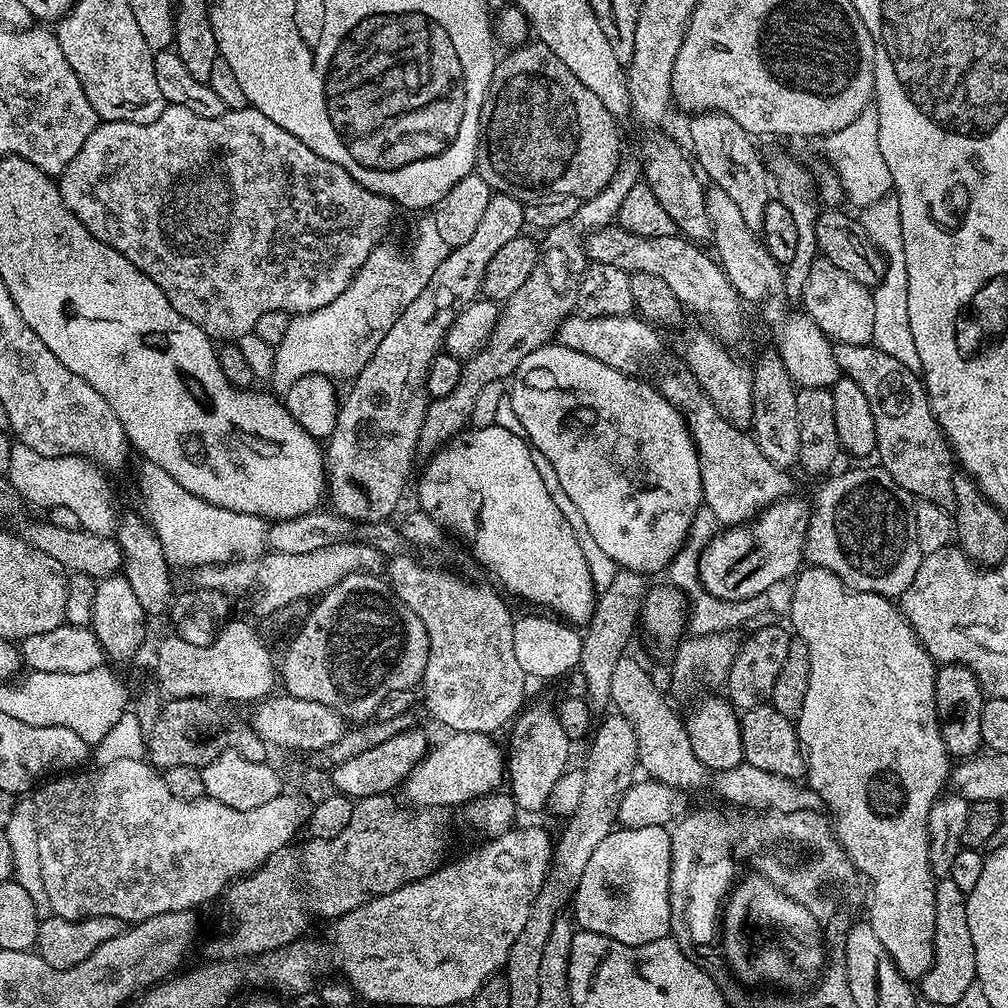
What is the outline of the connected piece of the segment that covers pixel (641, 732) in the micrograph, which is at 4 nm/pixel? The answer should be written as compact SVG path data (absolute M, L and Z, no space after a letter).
M637 660L635 664L628 664L628 668L620 668L620 676L616 676L616 696L624 692L632 704L628 708L636 708L632 716L640 716L636 720L634 730L640 747L639 767L644 768L653 780L660 780L663 784L674 786L681 790L698 788L708 774L702 762L698 762L698 754L694 754L694 746L690 746L690 738L685 721L668 705L666 697L660 693L658 685L652 681L652 676L647 672L645 665Z

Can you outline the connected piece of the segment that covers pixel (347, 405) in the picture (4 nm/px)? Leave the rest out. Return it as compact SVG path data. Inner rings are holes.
M494 194L490 198L490 202L486 202L486 210L482 210L482 218L478 222L478 226L472 228L470 238L462 246L451 249L448 257L434 270L434 278L430 278L430 282L426 282L426 290L416 292L414 302L410 302L410 306L406 306L406 310L402 310L402 314L398 318L398 322L394 322L394 326L390 326L390 330L386 334L386 338L382 338L382 342L378 342L378 350L374 350L374 354L366 362L366 366L362 366L362 370L354 377L352 383L352 393L340 405L340 413L336 415L336 425L331 436L326 441L326 496L332 505L331 511L337 516L344 517L345 520L357 521L362 524L378 523L387 521L400 504L400 499L404 496L404 487L408 484L408 475L412 472L412 459L417 459L418 438L422 432L422 422L426 418L426 410L430 403L428 395L428 372L432 369L432 363L436 357L441 355L442 349L445 347L445 340L449 332L451 324L458 318L464 308L474 303L481 295L484 285L484 275L486 274L486 266L490 266L490 258L494 258L494 254L498 254L498 250L502 250L502 246L506 246L506 242L513 240L515 236L521 235L525 231L524 222L524 204L511 194Z

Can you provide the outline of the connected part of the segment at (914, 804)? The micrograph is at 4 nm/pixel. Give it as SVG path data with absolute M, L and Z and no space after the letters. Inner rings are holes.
M808 566L803 569L795 577L792 588L792 624L791 627L796 627L795 635L804 643L810 658L810 670L808 671L808 685L806 686L806 702L802 702L802 710L800 715L796 717L794 723L796 725L796 732L800 736L800 745L803 752L807 757L807 773L806 780L808 780L807 787L813 793L817 792L818 795L824 799L823 807L831 813L831 821L835 824L836 836L841 842L846 854L853 860L853 864L857 871L864 876L870 885L870 899L866 907L866 922L874 930L874 934L878 934L878 942L882 942L882 946L886 946L886 950L890 954L890 958L898 966L900 973L905 976L909 982L919 981L930 970L932 959L934 958L934 902L936 901L936 886L938 883L937 877L932 875L932 867L930 866L930 846L928 845L928 819L930 818L930 810L934 806L934 802L940 799L942 793L945 791L946 785L950 780L950 757L946 746L942 742L942 734L940 733L940 719L936 717L936 669L938 667L935 660L932 659L931 654L922 646L922 642L916 636L916 631L912 628L911 620L904 617L904 613L900 611L899 607L889 597L879 596L873 592L853 592L851 588L847 588L840 579L834 574L830 574L830 570L825 568L818 568L815 566Z

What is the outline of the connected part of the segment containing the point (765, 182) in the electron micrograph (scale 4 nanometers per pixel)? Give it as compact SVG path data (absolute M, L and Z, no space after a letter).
M702 112L695 120L696 133L692 136L692 148L696 151L699 171L707 179L709 176L715 187L726 190L734 206L738 206L746 226L750 226L752 232L759 233L764 227L764 215L770 199L770 176L766 164L760 161L757 141L725 112Z

